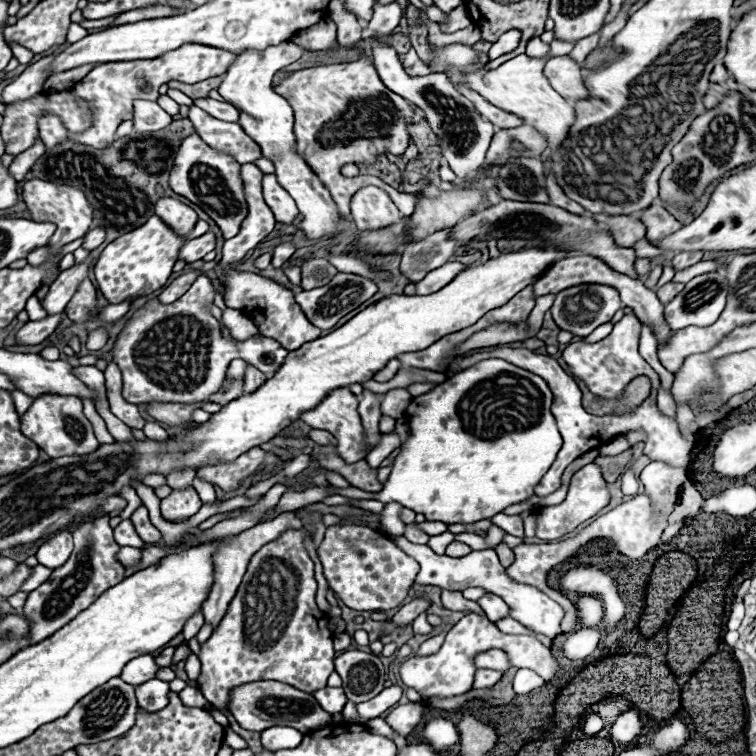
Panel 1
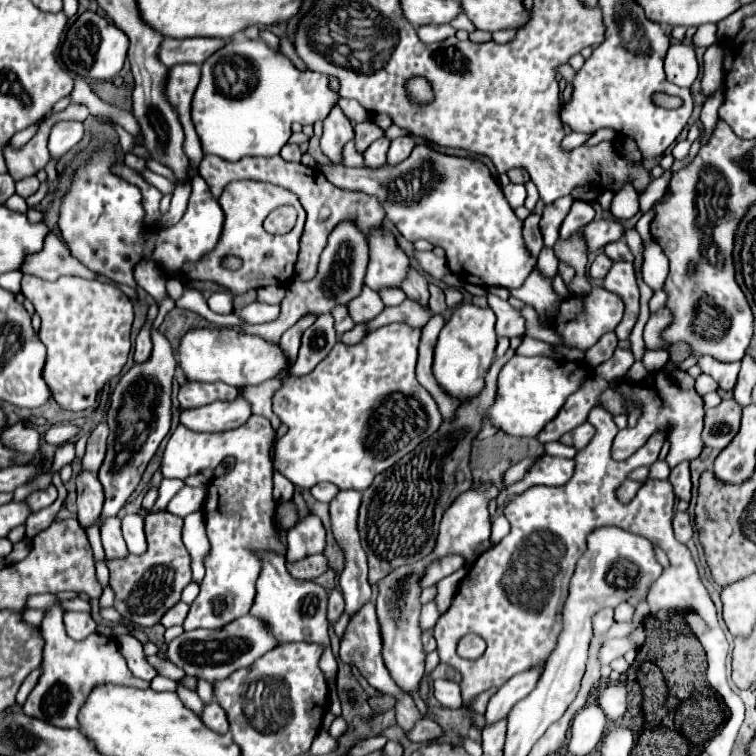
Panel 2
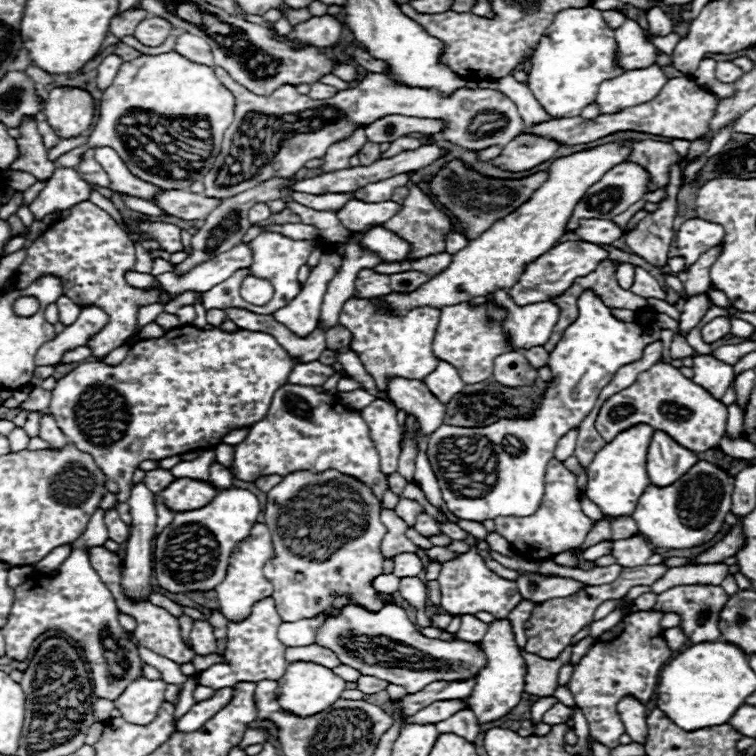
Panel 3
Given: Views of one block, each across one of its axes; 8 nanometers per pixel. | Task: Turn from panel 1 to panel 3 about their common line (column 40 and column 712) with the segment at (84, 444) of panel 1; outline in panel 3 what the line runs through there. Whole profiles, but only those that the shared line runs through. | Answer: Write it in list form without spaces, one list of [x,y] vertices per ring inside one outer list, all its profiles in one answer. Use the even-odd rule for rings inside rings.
[[[656,362],[650,370],[638,374],[632,386],[610,396],[602,404],[596,418],[596,430],[606,442],[610,442],[618,432],[644,422],[654,426],[654,430],[664,430],[680,446],[692,452],[706,452],[718,448],[722,436],[726,434],[726,420],[726,406],[716,400],[708,390],[684,378],[678,368],[664,362]]]

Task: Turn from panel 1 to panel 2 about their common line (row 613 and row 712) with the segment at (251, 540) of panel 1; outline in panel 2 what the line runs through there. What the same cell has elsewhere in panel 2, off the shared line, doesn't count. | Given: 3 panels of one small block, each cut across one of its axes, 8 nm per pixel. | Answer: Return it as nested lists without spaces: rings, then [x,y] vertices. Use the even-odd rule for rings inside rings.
[[[212,702],[212,704],[208,704],[208,706],[204,708],[204,712],[202,712],[202,722],[204,722],[210,730],[214,730],[214,732],[218,732],[218,734],[226,734],[226,732],[228,732],[226,712],[224,712],[222,706],[216,704],[216,702]]]

